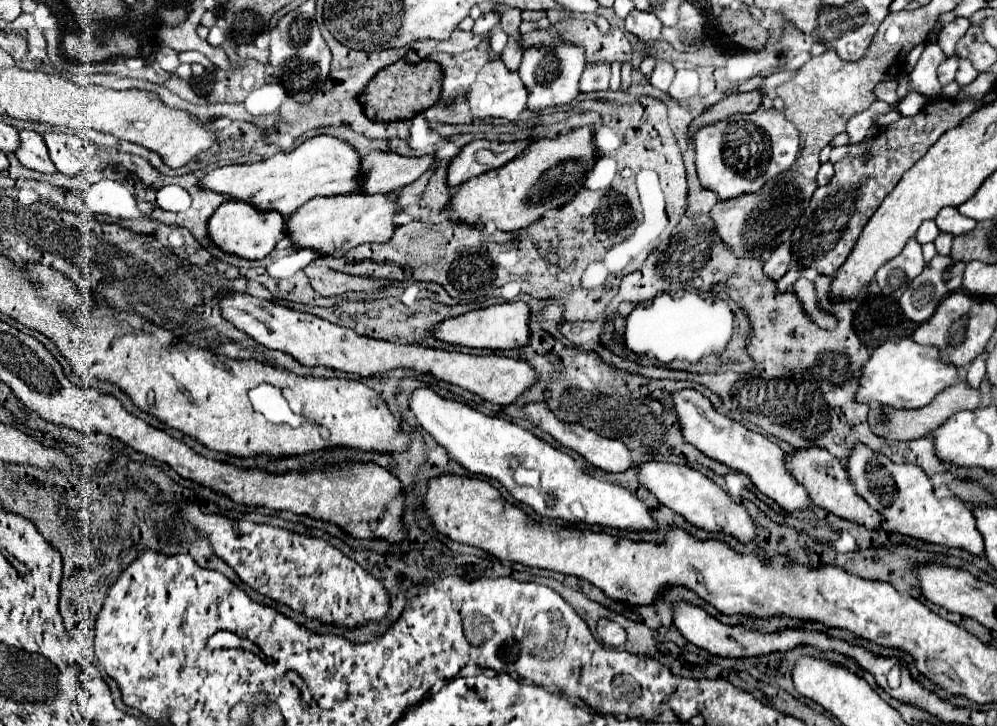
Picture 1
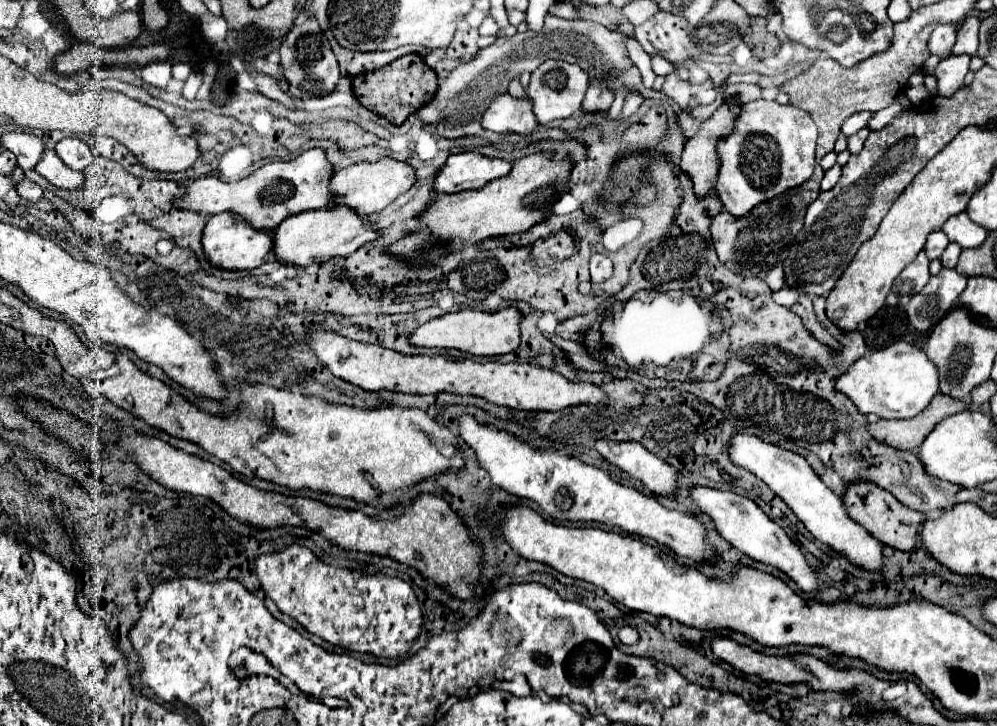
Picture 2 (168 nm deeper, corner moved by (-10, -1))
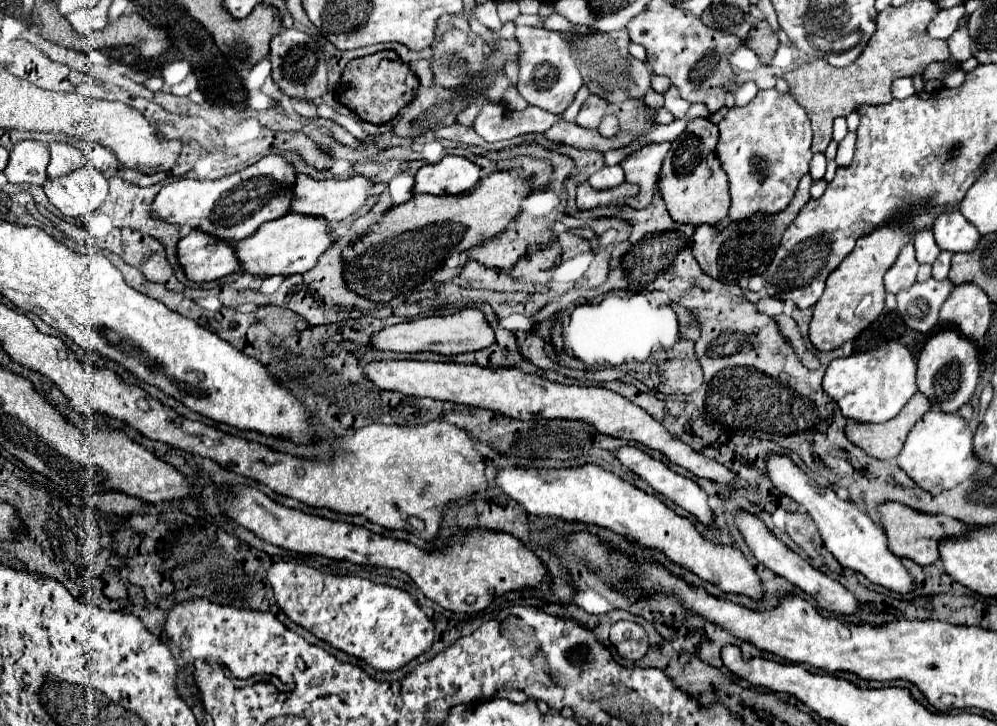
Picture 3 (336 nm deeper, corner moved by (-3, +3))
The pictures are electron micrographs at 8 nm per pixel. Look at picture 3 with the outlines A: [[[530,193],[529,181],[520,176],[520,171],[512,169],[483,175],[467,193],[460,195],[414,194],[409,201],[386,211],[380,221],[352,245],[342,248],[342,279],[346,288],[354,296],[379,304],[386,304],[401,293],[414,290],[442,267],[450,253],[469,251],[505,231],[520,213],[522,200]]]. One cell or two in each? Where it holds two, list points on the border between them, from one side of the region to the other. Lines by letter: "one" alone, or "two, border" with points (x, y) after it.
A: one

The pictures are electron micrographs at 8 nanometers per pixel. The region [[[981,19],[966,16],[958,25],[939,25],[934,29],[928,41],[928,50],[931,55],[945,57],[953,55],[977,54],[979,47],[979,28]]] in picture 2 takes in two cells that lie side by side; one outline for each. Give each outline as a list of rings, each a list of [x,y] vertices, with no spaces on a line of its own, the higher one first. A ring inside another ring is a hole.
[[[966,16],[963,22],[958,24],[956,42],[952,48],[953,55],[977,54],[979,47],[979,28],[981,19],[973,16]]]
[[[955,24],[939,25],[936,27],[927,44],[929,53],[940,57],[940,60],[952,56],[952,48],[954,42],[956,42],[957,28],[958,25]]]

